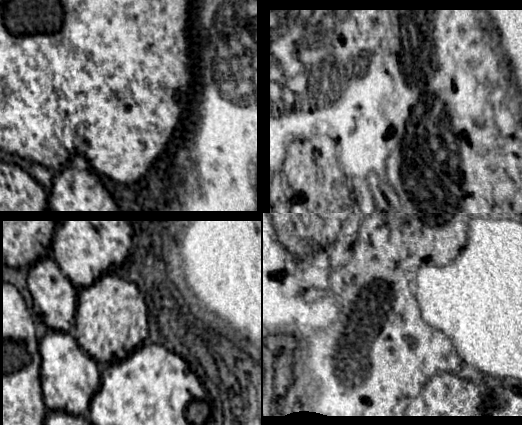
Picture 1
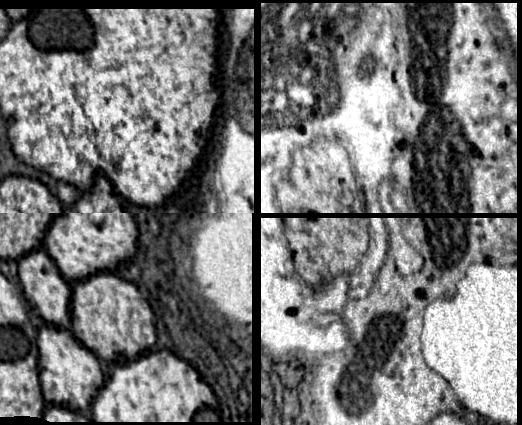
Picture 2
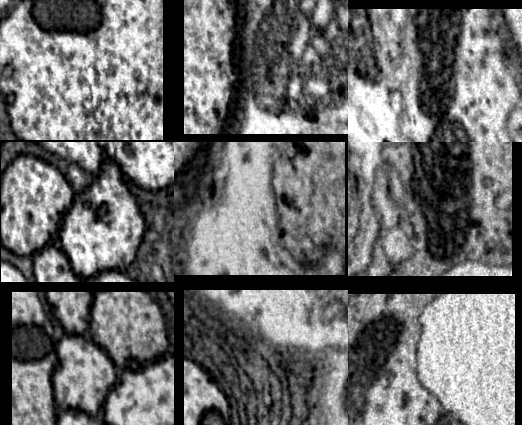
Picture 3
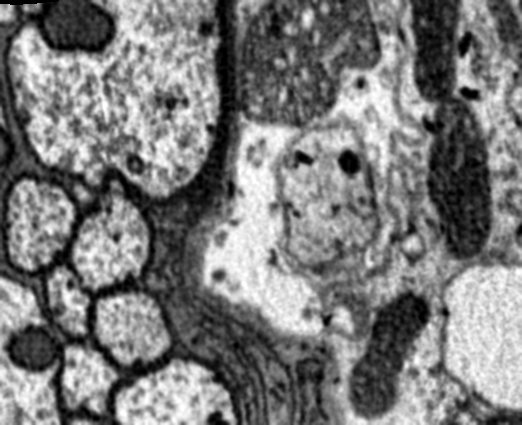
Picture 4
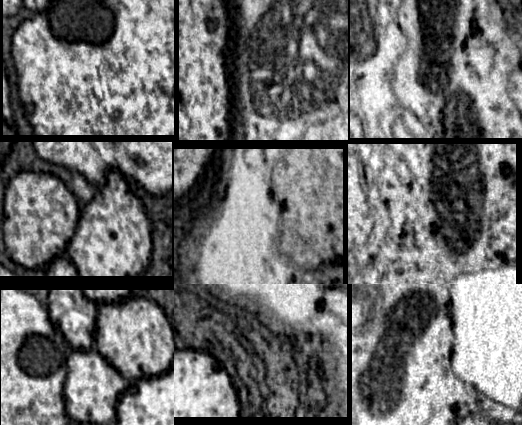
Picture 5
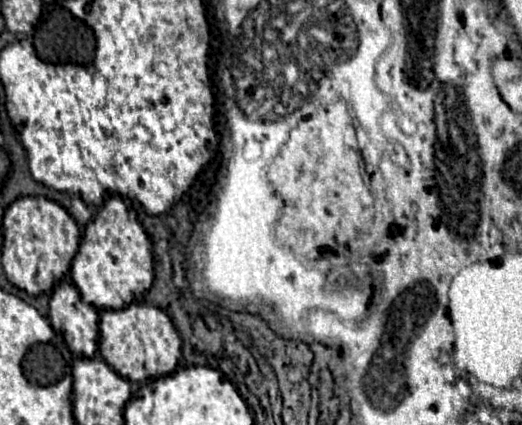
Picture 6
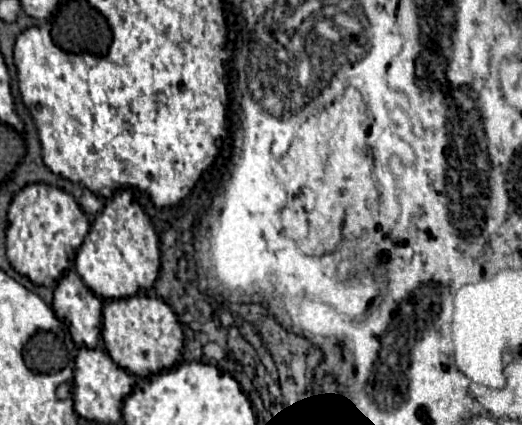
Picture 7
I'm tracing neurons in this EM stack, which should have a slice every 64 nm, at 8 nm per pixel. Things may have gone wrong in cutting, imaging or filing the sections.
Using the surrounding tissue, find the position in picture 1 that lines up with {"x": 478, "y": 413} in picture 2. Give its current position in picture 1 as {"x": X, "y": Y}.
{"x": 479, "y": 370}

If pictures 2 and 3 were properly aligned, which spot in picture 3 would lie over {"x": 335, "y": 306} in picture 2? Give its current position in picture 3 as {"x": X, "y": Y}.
{"x": 339, "y": 305}

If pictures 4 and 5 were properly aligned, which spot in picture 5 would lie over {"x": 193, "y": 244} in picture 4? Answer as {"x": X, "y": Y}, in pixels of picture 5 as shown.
{"x": 187, "y": 251}

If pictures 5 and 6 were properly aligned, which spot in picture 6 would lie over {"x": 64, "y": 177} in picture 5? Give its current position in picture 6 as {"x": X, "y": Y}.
{"x": 60, "y": 198}

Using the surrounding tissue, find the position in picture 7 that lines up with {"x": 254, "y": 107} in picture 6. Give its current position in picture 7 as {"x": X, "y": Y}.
{"x": 265, "y": 104}

